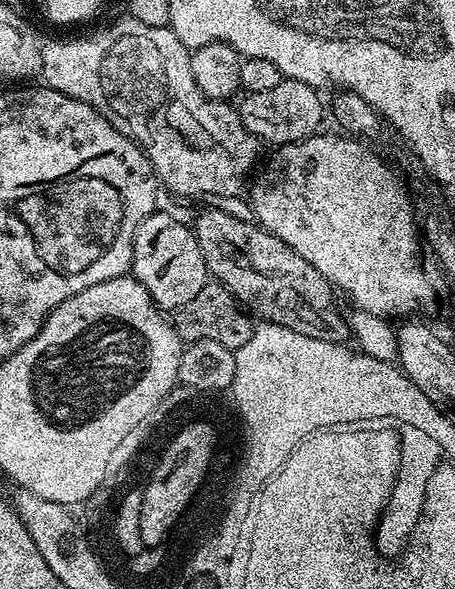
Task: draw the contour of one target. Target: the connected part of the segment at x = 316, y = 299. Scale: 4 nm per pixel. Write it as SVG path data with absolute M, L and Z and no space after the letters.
M206 209L192 221L207 274L228 287L259 322L288 327L300 335L312 335L312 339L345 342L351 336L350 327L344 313L334 306L336 290L329 279L308 259L296 255L288 243L250 221L241 221L222 209Z

